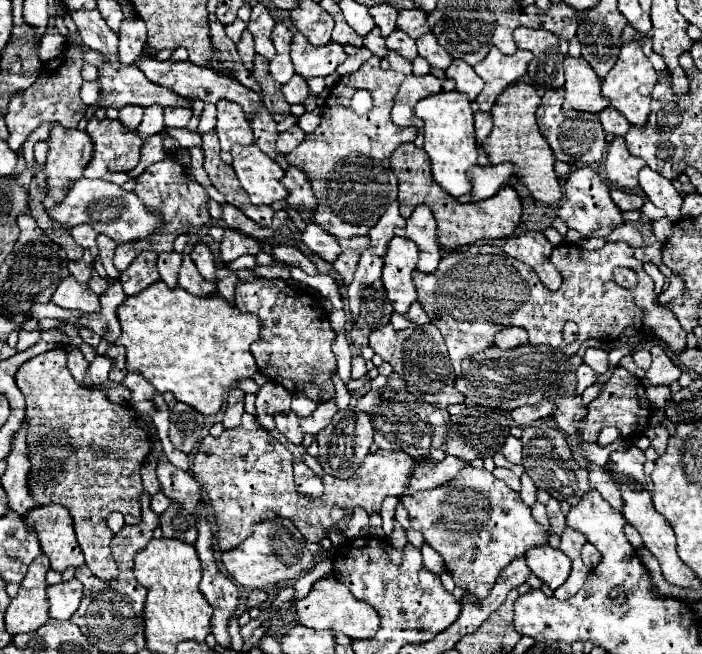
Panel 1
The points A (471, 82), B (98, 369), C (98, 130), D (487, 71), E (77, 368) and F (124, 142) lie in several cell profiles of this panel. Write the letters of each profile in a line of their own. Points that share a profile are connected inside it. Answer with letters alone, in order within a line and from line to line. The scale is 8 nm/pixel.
A
B
C F
D
E

